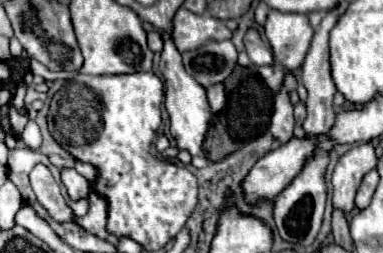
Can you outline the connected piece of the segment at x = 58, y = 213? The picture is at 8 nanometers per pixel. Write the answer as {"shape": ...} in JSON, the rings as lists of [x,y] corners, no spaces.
{"shape":[[[37,165],[31,171],[31,185],[39,199],[39,203],[49,211],[49,215],[57,221],[69,221],[71,209],[63,203],[63,195],[59,191],[59,185],[55,183],[51,171],[45,165]]]}

